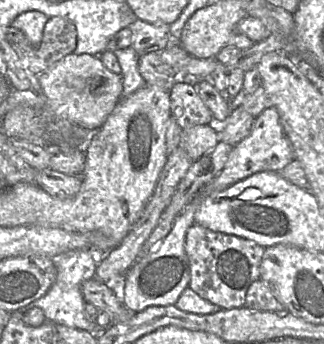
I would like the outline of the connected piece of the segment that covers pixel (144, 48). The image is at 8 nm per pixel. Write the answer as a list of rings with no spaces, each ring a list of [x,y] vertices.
[[[137,19],[132,23],[128,28],[132,33],[131,46],[138,56],[143,54],[153,52],[153,51],[162,51],[167,48],[173,42],[178,42],[172,40],[172,34],[170,31],[170,24],[166,23],[149,23],[141,19]]]

